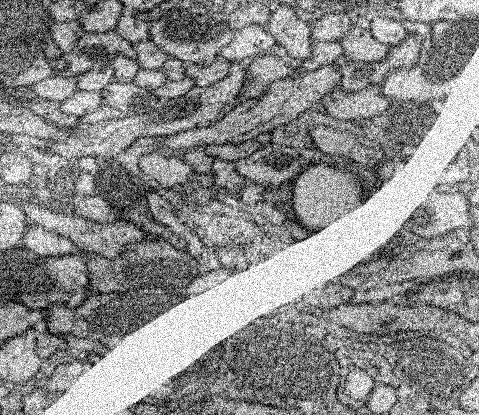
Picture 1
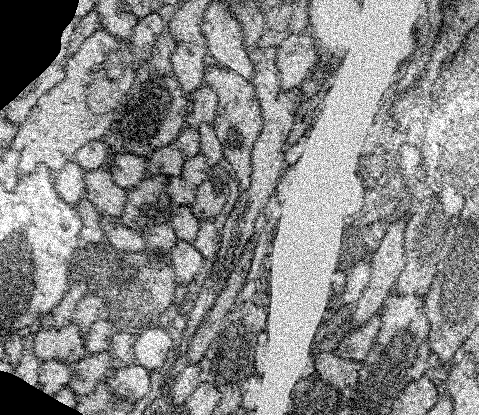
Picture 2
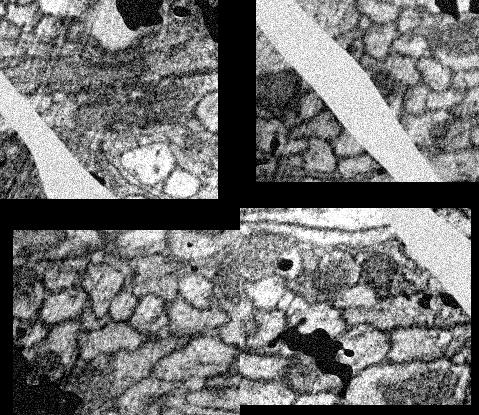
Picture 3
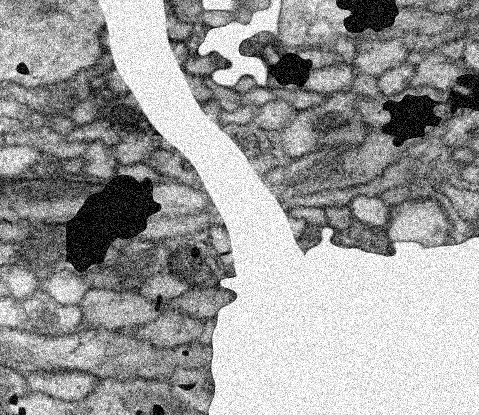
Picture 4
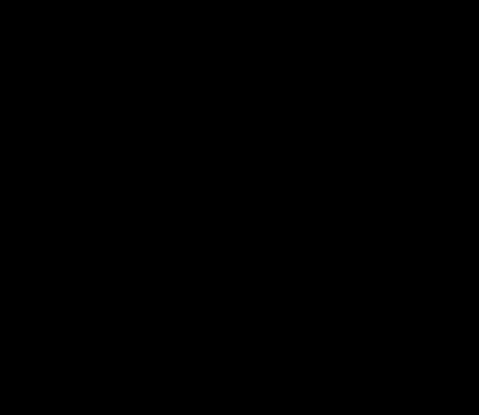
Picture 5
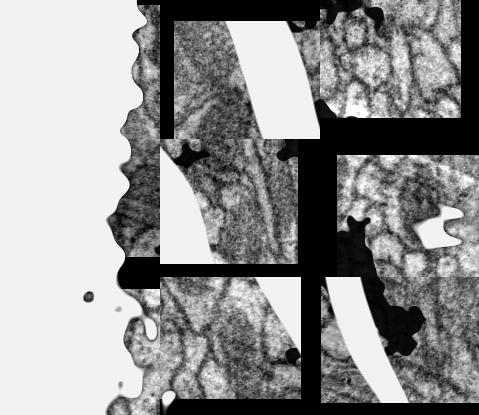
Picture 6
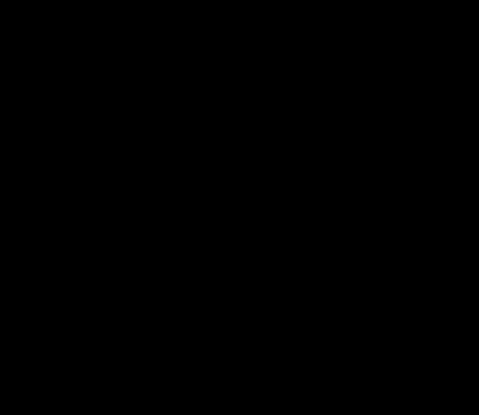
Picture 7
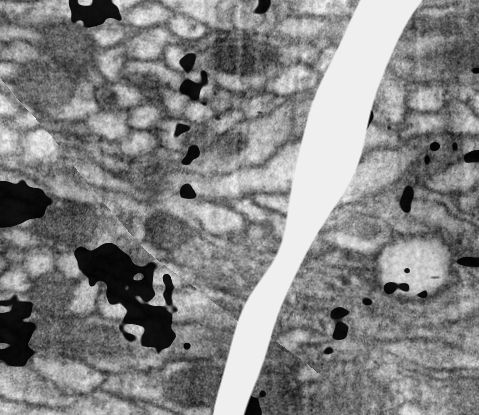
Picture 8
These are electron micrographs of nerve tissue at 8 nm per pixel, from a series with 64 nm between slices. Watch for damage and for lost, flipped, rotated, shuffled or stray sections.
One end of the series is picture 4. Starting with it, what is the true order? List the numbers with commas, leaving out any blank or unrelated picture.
4, 3, 6, 2, 8, 1

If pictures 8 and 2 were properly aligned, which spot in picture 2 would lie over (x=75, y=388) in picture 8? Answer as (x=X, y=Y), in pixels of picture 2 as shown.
(x=430, y=407)

